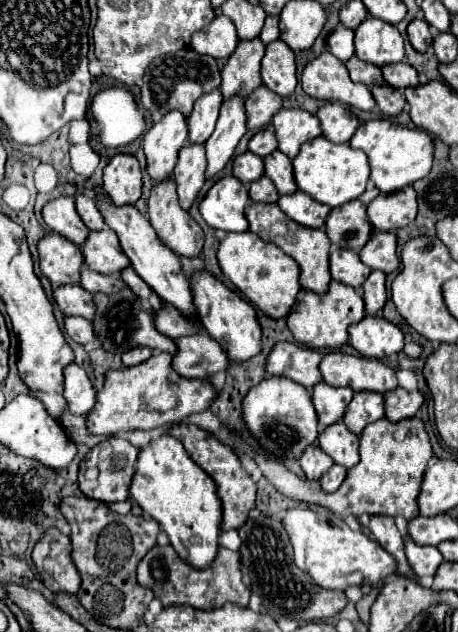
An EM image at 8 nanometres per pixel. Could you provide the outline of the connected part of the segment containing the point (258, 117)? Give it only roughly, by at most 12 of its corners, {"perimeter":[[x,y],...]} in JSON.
{"perimeter":[[256,88],[244,102],[246,128],[262,130],[282,106],[282,96]]}

